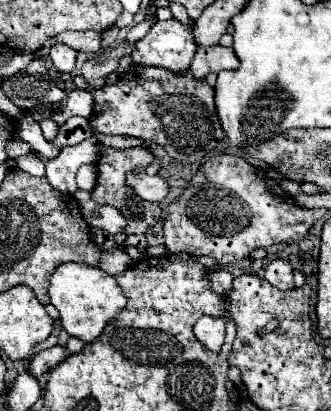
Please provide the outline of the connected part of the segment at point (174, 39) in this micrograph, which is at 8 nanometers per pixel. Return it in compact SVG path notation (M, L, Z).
M172 18L156 22L150 32L136 42L132 60L140 66L158 66L174 74L184 74L190 68L194 54L196 44L192 42L192 24L182 26Z

